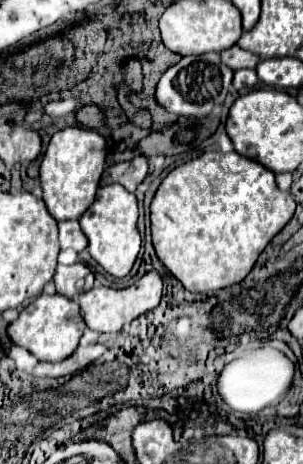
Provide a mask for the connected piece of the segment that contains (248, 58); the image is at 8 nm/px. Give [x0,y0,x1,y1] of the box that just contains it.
[222,45,254,71]

